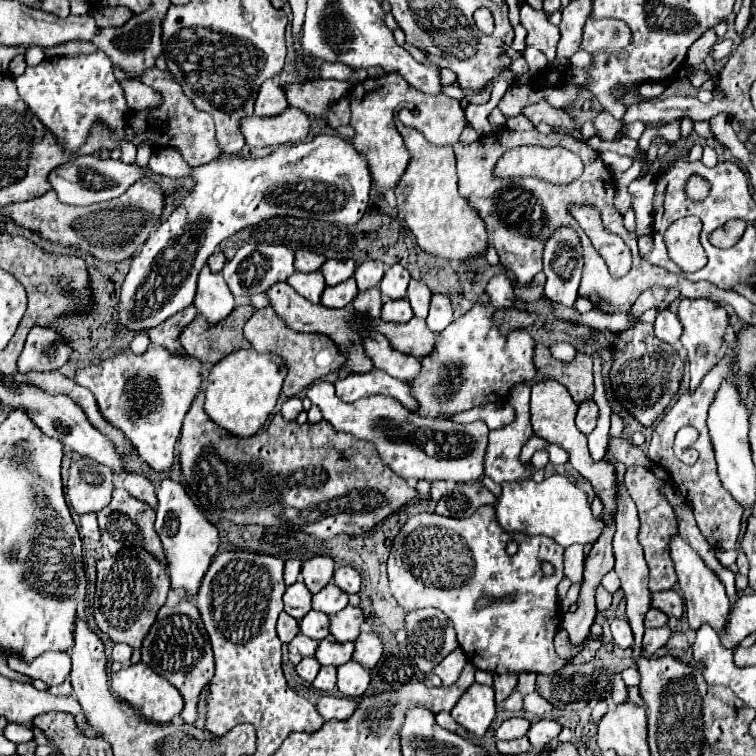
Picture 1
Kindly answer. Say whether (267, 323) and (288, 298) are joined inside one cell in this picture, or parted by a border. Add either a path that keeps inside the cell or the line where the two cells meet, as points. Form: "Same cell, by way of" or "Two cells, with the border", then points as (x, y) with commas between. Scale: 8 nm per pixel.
Two cells, with the border (270, 307), (274, 310), (276, 317), (281, 319), (289, 330), (326, 334), (346, 354)

